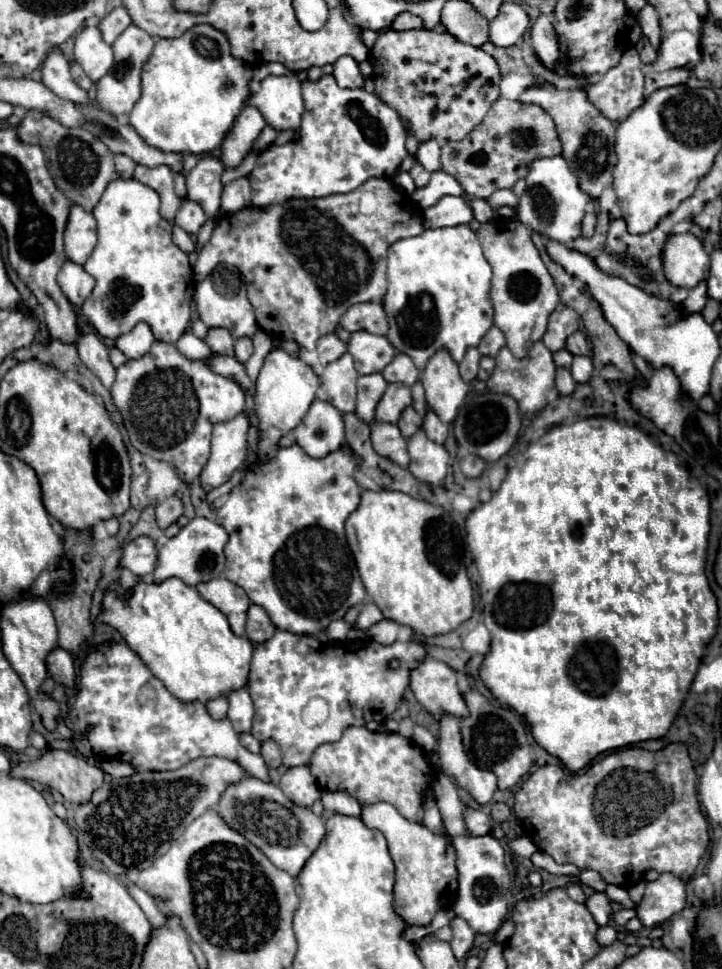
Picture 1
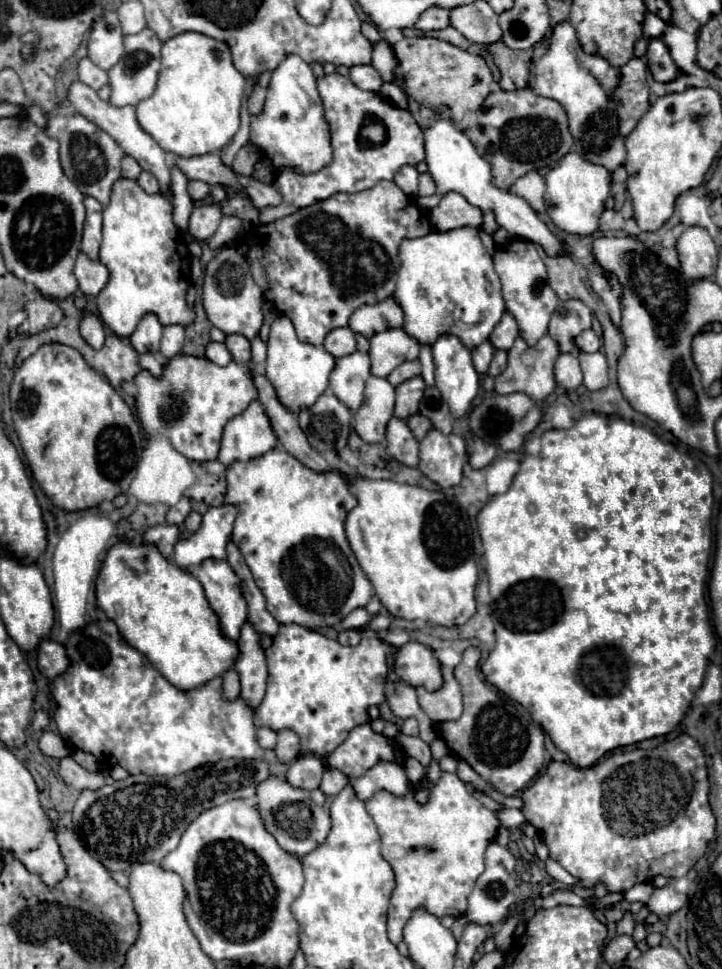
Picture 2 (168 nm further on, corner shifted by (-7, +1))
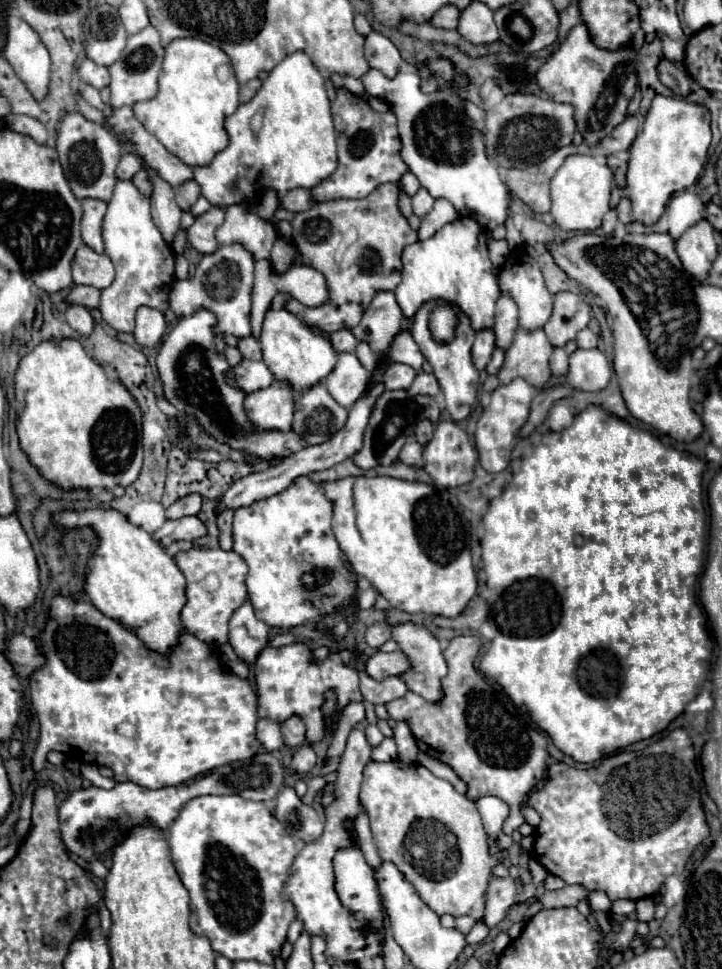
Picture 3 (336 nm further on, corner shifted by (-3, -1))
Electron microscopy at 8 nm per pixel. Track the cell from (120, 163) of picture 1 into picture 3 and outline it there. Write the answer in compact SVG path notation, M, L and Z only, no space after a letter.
M123 155L119 165L117 165L117 177L119 179L131 179L139 169L143 167L143 163L139 163L139 159L135 159L135 155Z

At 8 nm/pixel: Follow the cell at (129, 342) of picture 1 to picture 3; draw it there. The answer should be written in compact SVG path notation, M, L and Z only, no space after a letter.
M139 307L135 321L137 321L137 327L133 331L135 341L141 347L157 347L167 331L165 315L153 307Z

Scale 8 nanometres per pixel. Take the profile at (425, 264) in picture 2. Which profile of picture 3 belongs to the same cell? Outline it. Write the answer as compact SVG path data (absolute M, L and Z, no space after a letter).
M457 217L439 229L433 237L405 247L403 279L395 289L395 297L405 317L413 317L427 299L443 299L451 301L461 311L467 311L475 331L491 329L495 301L501 295L497 275L491 269L493 263L487 253L485 229L473 217Z

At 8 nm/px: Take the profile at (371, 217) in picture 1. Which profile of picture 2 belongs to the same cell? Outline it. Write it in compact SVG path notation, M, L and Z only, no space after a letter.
M379 181L373 189L353 195L335 193L329 199L299 209L283 219L257 225L245 233L241 243L247 245L247 261L263 297L275 305L279 315L293 321L299 341L321 347L331 329L347 327L347 321L357 307L373 305L393 295L399 269L399 243L405 237L423 237L427 233L431 233L427 213L393 181Z

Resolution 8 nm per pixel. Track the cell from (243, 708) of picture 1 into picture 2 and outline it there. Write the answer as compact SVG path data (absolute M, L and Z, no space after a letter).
M245 623L237 645L241 655L235 661L235 671L241 679L241 699L251 709L257 709L263 701L267 681L267 665L263 649L259 647L259 633L255 633L255 629L251 629L249 623Z

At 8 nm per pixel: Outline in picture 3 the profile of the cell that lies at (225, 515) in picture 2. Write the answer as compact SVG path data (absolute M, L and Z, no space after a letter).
M379 383L379 387L375 387L375 391L371 391L371 399L363 399L363 397L361 397L359 401L355 401L355 405L351 407L351 413L349 413L349 419L347 419L345 427L343 427L339 433L335 433L327 443L313 445L313 447L309 445L309 447L297 451L295 455L283 459L281 463L267 467L265 471L259 471L259 473L251 473L251 475L247 475L247 477L241 477L239 481L235 481L235 483L223 493L223 497L221 497L223 503L227 503L227 507L231 507L231 509L247 507L247 505L251 505L251 503L255 503L255 501L261 501L261 499L267 499L267 497L273 497L273 495L285 491L285 489L287 489L297 477L301 477L301 475L311 475L311 473L315 473L315 471L329 469L329 467L333 467L333 465L345 461L347 457L355 455L355 451L359 451L359 447L363 445L363 431L365 431L365 427L367 427L371 409L373 409L373 405L375 405L375 399L383 393L383 389L385 389L385 387Z

